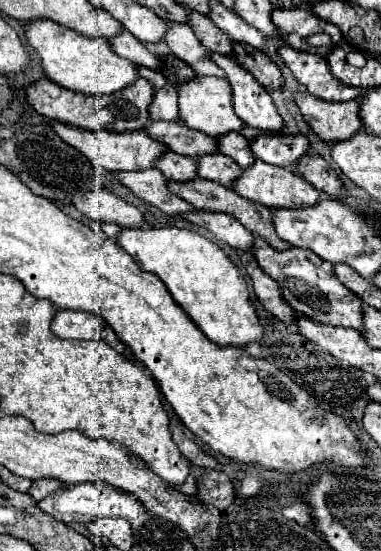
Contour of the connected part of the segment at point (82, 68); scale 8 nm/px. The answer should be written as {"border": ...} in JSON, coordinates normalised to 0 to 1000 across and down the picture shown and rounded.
{"border":[[[97,33],[66,44],[66,65],[108,109],[108,123],[129,145],[218,171],[291,171],[339,156],[360,142],[360,120],[328,105],[302,102],[270,69],[228,69],[186,51],[144,44],[123,33]]]}

